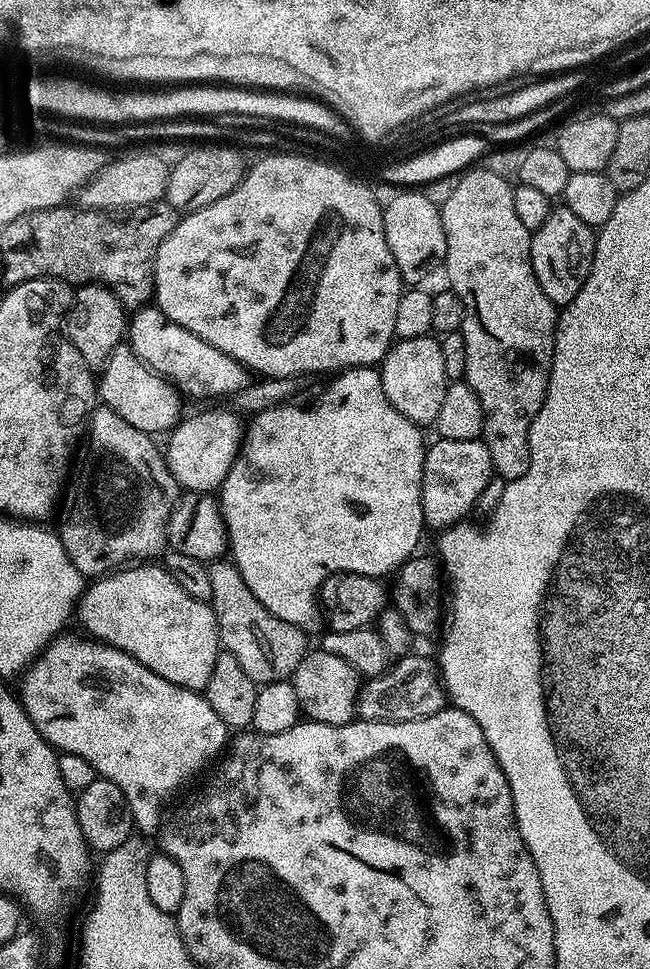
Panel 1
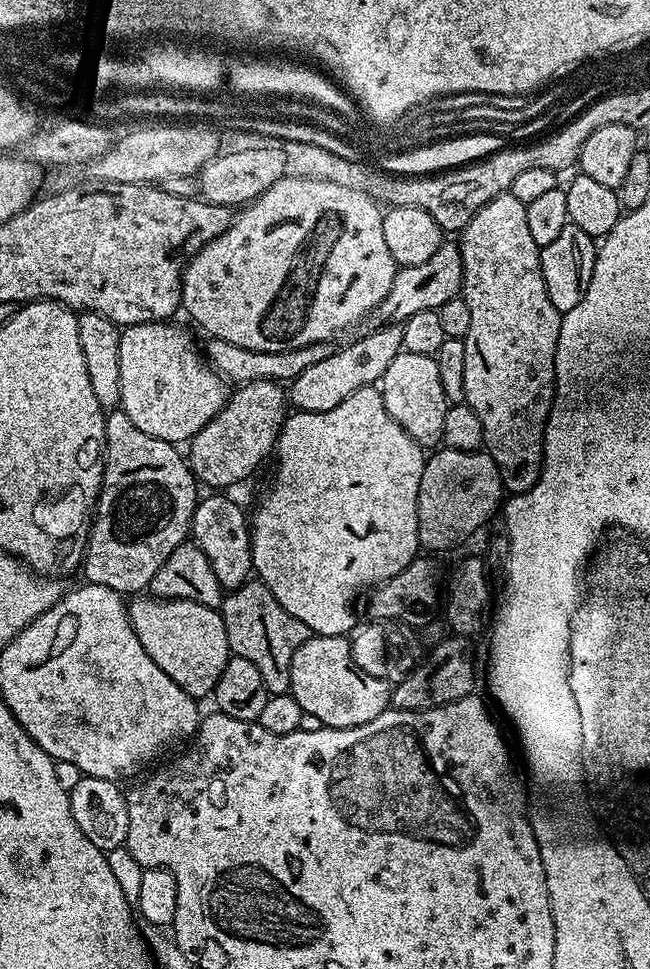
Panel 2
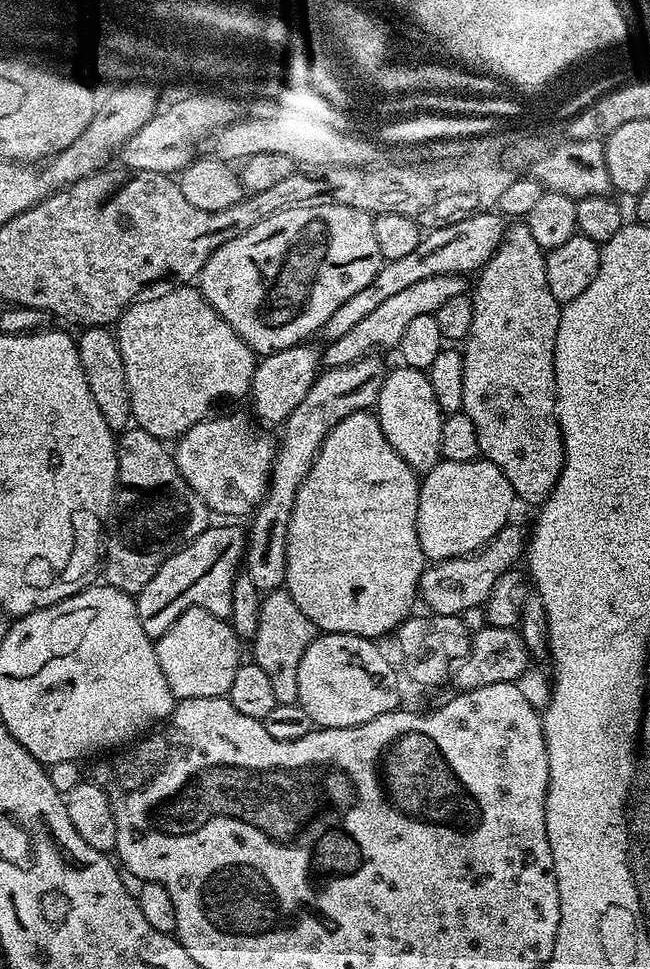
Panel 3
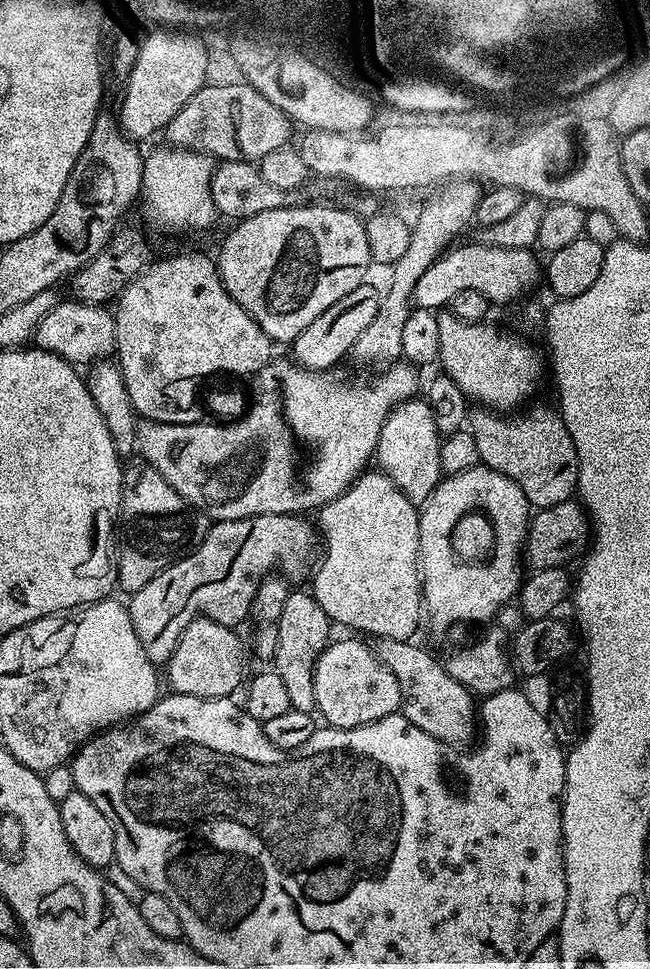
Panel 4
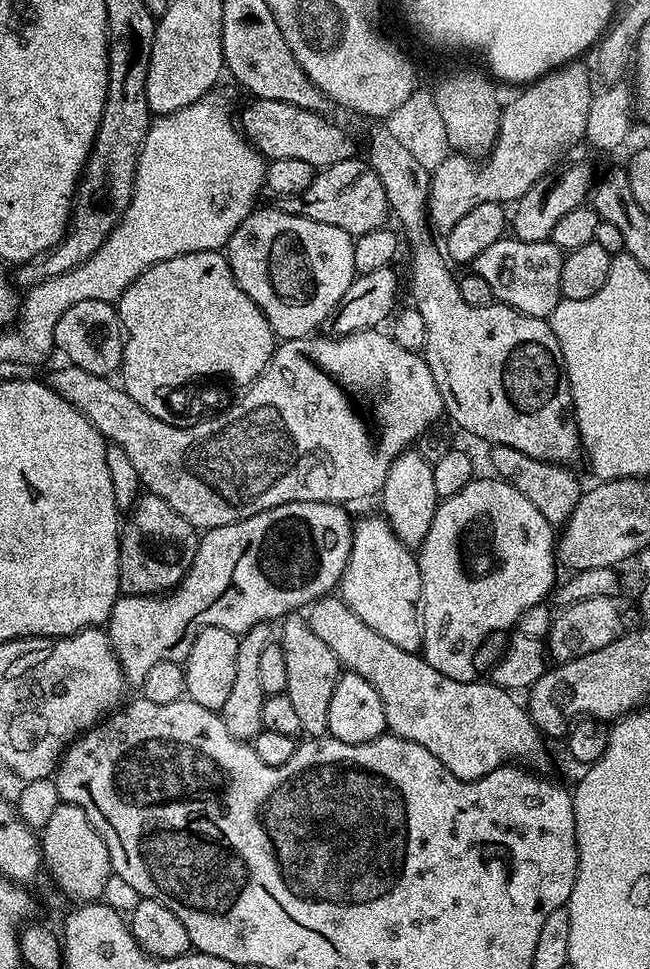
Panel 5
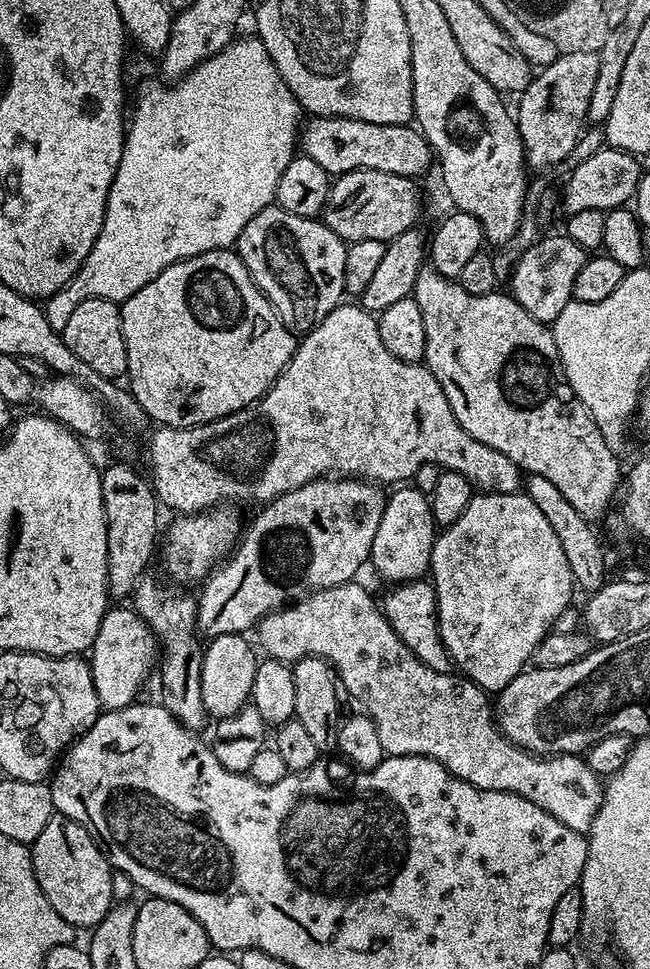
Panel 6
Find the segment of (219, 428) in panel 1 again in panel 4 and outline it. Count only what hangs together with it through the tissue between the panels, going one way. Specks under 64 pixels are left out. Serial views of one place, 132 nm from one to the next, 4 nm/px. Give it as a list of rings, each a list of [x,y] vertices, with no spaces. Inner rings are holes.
[[[359,284],[354,290],[350,290],[350,294],[346,294],[346,298],[338,298],[338,302],[330,306],[330,310],[318,314],[318,318],[314,318],[314,322],[310,322],[310,326],[306,326],[306,330],[302,330],[302,334],[298,334],[298,338],[291,341],[291,359],[311,372],[335,369],[335,364],[351,353],[354,342],[358,342],[359,336],[366,331],[366,326],[370,326],[374,314],[378,314],[382,296],[379,291],[375,292],[370,284]]]

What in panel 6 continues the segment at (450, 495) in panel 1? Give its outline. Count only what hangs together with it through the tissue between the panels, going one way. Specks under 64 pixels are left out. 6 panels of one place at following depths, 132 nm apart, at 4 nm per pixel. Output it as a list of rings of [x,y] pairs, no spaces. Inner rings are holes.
[[[484,490],[473,495],[466,510],[458,514],[458,522],[447,525],[436,537],[430,583],[436,590],[440,637],[453,665],[489,694],[500,693],[519,672],[525,671],[542,638],[557,627],[556,619],[567,610],[574,589],[570,562],[566,562],[554,526],[546,522],[542,510],[523,491],[498,494]]]

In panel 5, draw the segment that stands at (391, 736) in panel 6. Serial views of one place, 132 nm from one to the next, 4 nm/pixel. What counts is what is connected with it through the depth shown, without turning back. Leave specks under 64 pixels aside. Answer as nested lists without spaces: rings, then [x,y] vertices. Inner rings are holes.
[[[329,594],[316,601],[311,605],[310,612],[312,616],[307,617],[308,625],[314,630],[314,634],[318,634],[318,638],[322,638],[322,642],[326,642],[326,646],[330,646],[330,650],[334,650],[341,665],[366,678],[366,682],[370,682],[370,686],[378,690],[386,710],[387,731],[398,738],[406,738],[410,742],[426,746],[426,750],[430,750],[430,754],[434,754],[434,758],[438,758],[438,762],[442,762],[442,766],[446,766],[446,770],[450,770],[454,778],[477,780],[513,762],[533,766],[532,764],[540,764],[547,758],[545,737],[532,721],[527,707],[521,701],[519,704],[509,689],[499,688],[491,682],[454,682],[454,678],[438,674],[434,666],[424,661],[423,655],[398,650],[398,646],[394,646],[394,642],[386,642],[386,638],[382,638],[378,630],[370,630],[370,626],[366,626],[366,622],[362,622],[362,618],[358,618],[358,614],[354,614],[354,610],[350,610],[350,606],[346,606],[339,595]]]

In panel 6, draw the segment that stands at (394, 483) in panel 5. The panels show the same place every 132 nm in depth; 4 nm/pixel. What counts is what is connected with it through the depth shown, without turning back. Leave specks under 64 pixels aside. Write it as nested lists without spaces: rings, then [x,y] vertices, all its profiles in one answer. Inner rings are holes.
[[[400,486],[396,492],[387,497],[382,510],[382,522],[378,522],[378,534],[374,534],[372,554],[370,557],[371,567],[376,567],[376,572],[388,582],[407,582],[421,579],[431,569],[432,547],[438,535],[438,525],[432,513],[431,499],[425,493],[420,492],[414,486]]]

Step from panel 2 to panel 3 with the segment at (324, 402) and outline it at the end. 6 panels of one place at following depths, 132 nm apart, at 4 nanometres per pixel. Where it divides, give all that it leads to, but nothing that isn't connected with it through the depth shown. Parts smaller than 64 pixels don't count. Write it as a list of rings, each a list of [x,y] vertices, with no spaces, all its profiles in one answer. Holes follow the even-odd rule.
[[[463,275],[422,278],[422,282],[416,282],[414,286],[406,286],[406,290],[398,290],[398,294],[390,294],[386,302],[380,303],[376,309],[370,310],[370,314],[366,314],[366,318],[359,320],[354,330],[342,334],[342,338],[327,341],[328,349],[323,349],[322,352],[323,367],[337,368],[352,364],[363,356],[379,353],[381,351],[379,348],[399,349],[406,325],[412,319],[418,318],[418,314],[434,314],[438,306],[445,304],[446,298],[465,295],[464,280]]]

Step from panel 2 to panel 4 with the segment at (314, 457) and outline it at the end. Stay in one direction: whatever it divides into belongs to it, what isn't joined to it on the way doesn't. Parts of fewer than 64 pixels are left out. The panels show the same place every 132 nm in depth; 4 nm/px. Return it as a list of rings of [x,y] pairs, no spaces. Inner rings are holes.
[[[368,470],[341,496],[319,509],[318,516],[323,552],[310,580],[318,606],[326,610],[333,625],[345,624],[356,631],[353,633],[369,632],[381,641],[411,641],[420,616],[422,620],[417,505],[408,501],[389,476]]]

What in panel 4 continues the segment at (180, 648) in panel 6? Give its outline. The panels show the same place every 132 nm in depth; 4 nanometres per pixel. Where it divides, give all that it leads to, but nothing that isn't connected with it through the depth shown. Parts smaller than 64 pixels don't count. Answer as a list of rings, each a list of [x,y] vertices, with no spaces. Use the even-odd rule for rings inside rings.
[[[142,458],[133,459],[132,462],[132,465],[124,468],[124,489],[118,517],[119,544],[114,556],[116,583],[119,591],[125,594],[142,590],[150,578],[197,548],[210,527],[208,517],[187,504],[182,494],[178,494],[178,490],[174,490],[174,486],[170,486],[170,482],[166,482],[158,470],[154,470],[154,466]]]

